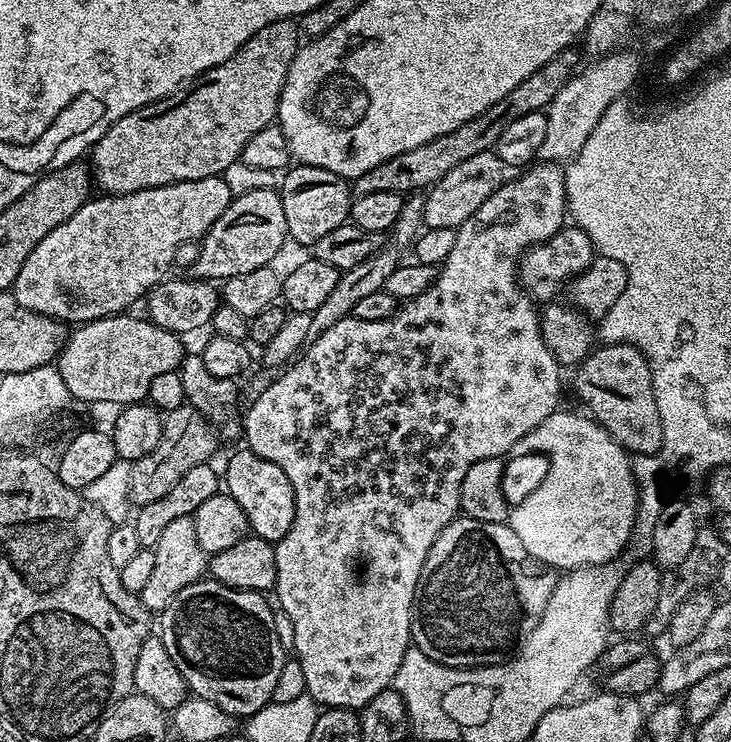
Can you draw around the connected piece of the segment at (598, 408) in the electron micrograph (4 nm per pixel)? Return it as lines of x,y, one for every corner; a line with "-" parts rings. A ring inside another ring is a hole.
633,344
593,347
581,364
575,365
576,396
596,423
601,424
629,454
651,456
660,451
662,418
654,398
650,366

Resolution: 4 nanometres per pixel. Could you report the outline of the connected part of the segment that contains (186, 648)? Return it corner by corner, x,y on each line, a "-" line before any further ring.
205,578
186,586
186,590
178,590
170,606
166,606
158,616
160,640
166,646
166,654
174,658
174,666
182,670
189,693
206,702
214,702
214,706
233,718
253,716
262,710
262,706
272,703
274,685
278,683
278,674
286,659
274,630
273,605
264,600
267,599
259,592
234,590
214,579

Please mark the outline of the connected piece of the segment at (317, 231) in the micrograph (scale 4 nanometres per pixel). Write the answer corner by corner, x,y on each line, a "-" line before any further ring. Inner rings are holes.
297,163
289,167
279,181
278,191
282,198
282,210
286,210
289,237
304,246
318,242
318,238
330,234
330,230
338,230
338,226
349,219
352,211
354,192
349,181
318,166

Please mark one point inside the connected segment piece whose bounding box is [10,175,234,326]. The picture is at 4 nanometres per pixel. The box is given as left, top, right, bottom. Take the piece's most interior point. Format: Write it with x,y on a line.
113,250

